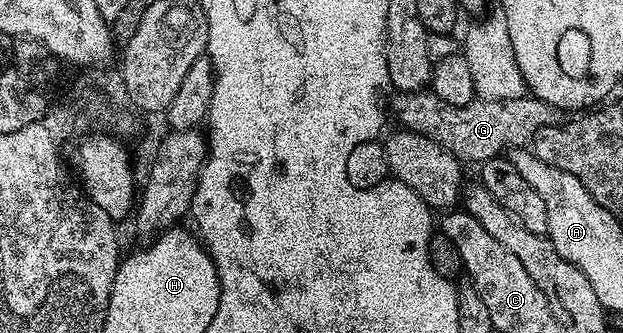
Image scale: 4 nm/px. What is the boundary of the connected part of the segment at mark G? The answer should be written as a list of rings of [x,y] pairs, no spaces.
[[[429,90],[398,92],[395,97],[394,116],[402,123],[399,125],[403,129],[432,138],[432,142],[444,146],[444,150],[451,152],[458,161],[471,160],[474,166],[491,160],[493,156],[509,153],[512,148],[529,145],[536,130],[544,130],[544,126],[552,126],[560,120],[559,109],[529,94],[508,102],[475,98],[470,104],[459,108],[436,98]]]

